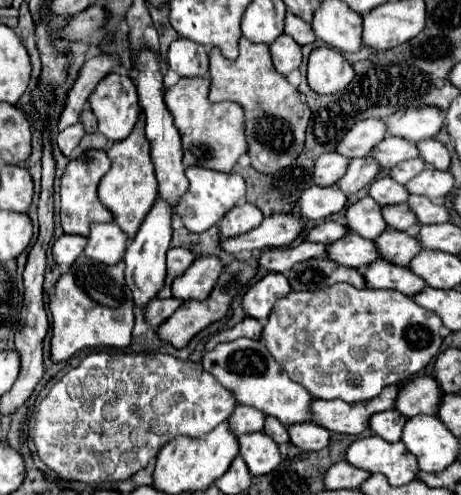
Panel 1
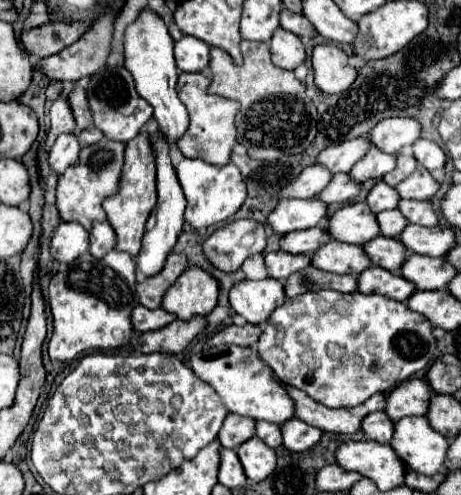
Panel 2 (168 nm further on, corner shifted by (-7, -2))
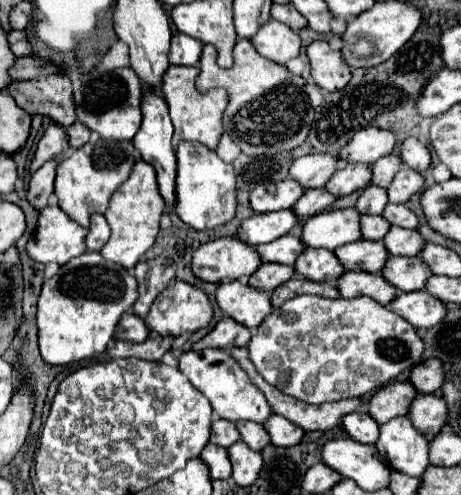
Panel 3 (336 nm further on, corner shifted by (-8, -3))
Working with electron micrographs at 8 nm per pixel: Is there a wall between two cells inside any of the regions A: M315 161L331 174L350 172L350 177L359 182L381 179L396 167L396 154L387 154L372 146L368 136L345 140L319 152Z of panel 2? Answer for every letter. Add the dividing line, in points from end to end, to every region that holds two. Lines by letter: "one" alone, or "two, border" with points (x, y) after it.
A: two, border (372, 146), (351, 167), (350, 171)

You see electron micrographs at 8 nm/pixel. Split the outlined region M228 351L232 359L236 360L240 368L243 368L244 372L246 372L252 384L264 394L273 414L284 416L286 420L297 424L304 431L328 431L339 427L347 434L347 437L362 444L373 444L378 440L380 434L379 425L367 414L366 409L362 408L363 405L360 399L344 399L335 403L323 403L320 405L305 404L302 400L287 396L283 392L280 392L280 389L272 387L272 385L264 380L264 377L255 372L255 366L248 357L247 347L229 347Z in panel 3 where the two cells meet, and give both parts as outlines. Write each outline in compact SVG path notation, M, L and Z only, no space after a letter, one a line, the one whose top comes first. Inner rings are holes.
M229 347L228 351L230 356L232 356L232 359L236 360L236 363L240 365L240 368L243 368L244 372L246 372L246 375L248 376L248 379L251 379L252 384L264 394L273 414L284 416L286 420L297 424L297 426L300 426L304 431L328 431L335 427L340 428L342 416L350 414L350 412L355 412L363 406L360 399L344 399L335 403L323 403L320 405L305 404L302 400L287 396L283 392L280 392L280 389L272 387L272 385L264 380L264 377L255 372L255 366L248 357L247 347Z
M364 408L342 416L340 429L347 434L347 437L362 444L376 443L380 434L379 425Z

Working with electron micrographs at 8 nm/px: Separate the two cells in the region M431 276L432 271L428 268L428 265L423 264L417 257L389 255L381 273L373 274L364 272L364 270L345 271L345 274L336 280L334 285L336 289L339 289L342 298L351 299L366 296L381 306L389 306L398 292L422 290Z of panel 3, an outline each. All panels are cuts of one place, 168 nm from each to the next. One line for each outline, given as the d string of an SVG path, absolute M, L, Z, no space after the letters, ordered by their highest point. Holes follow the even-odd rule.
M389 255L381 275L396 291L404 293L422 290L432 271L417 257Z
M364 270L345 271L334 283L342 298L366 296L381 306L389 306L398 291L389 282L383 280L381 273L364 272Z

